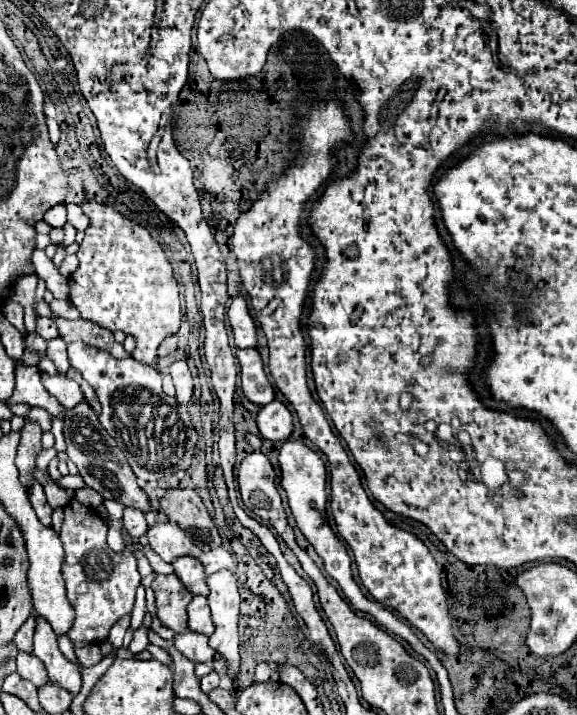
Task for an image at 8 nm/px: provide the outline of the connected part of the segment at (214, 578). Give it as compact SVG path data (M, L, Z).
M219 571L207 577L209 593L209 607L215 623L215 633L209 637L209 645L225 659L227 663L227 677L231 681L239 675L239 635L237 635L237 621L239 621L239 591L237 579L229 571Z

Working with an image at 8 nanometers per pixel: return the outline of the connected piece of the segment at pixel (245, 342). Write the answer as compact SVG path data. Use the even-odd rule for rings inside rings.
M237 297L231 303L227 315L229 315L231 329L233 329L235 345L239 349L251 349L251 347L255 347L257 345L257 327L255 327L255 321L251 319L251 315L249 315L245 299Z

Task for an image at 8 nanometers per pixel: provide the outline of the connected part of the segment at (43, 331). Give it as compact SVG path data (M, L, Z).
M39 317L39 319L37 319L37 333L39 333L43 339L47 339L47 341L59 337L57 325L55 325L51 319L47 319L47 317Z

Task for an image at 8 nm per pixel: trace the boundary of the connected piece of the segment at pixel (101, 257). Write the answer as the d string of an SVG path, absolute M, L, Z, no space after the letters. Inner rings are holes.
M83 201L81 203L81 209L83 209L83 213L87 213L87 217L89 217L89 227L85 229L85 239L83 239L83 243L81 243L81 249L77 251L77 257L79 257L79 267L77 267L77 271L69 277L69 287L71 287L71 291L69 291L69 299L71 299L71 303L79 309L79 317L81 319L85 319L85 321L91 321L91 323L95 323L95 325L99 325L99 327L105 327L105 329L109 329L109 331L123 331L125 335L133 335L135 337L135 341L137 341L137 345L135 345L135 359L139 361L139 363L145 363L145 365L149 365L149 367L155 367L157 365L157 361L159 361L159 355L157 355L157 349L159 349L159 345L161 345L161 341L165 339L165 337L171 337L171 335L175 335L177 331L179 331L179 323L181 323L181 303L179 303L179 285L177 285L177 279L173 277L173 269L171 269L171 263L169 263L169 259L165 257L165 251L163 251L163 247L161 247L161 243L143 227L143 225L139 225L139 223L135 223L133 219L129 219L129 217L123 217L119 211L115 211L113 207L109 207L109 205L105 205L105 203L97 203L97 201Z

